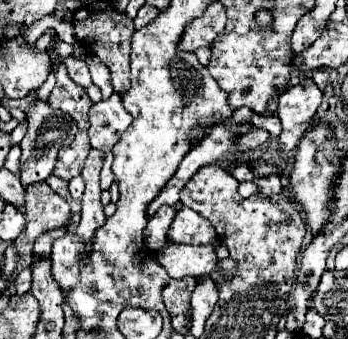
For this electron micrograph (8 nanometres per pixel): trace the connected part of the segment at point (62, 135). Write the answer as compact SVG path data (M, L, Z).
M30 91L30 95L16 99L20 101L20 109L26 113L28 117L28 131L26 137L20 143L22 149L22 185L30 185L36 181L46 181L52 175L54 163L56 163L56 155L62 147L70 145L74 141L76 135L76 123L64 115L62 111L56 111L48 105L48 101L42 101L36 97L36 91Z

